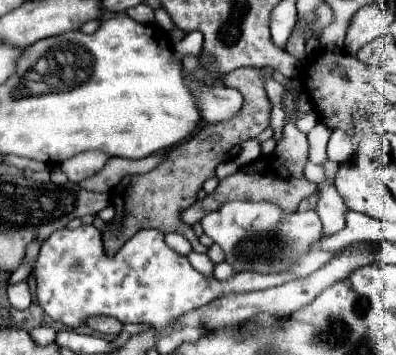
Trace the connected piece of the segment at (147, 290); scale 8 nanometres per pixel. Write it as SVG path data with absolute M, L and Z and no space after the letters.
M81 224L75 230L61 228L53 232L37 258L33 276L37 282L37 302L51 320L69 328L79 328L93 314L117 318L121 324L153 324L157 330L167 330L185 312L195 310L225 294L265 290L285 284L293 278L303 278L329 262L333 252L309 252L289 272L257 274L239 272L221 282L199 274L187 260L165 244L165 234L147 228L129 238L119 252L107 254L101 232L93 224Z

